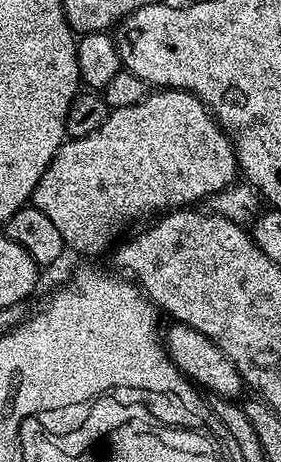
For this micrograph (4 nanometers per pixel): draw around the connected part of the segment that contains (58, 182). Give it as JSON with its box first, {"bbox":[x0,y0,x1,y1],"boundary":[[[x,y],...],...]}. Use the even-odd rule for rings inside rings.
{"bbox":[30,90,237,256],"boundary":[[[155,90],[144,96],[142,100],[138,100],[133,106],[108,111],[105,122],[101,122],[101,126],[97,126],[97,130],[93,130],[93,134],[89,134],[85,138],[71,138],[60,144],[59,149],[55,151],[55,157],[51,159],[51,164],[45,170],[45,174],[41,174],[41,178],[35,186],[35,193],[30,198],[30,203],[37,210],[41,210],[41,214],[45,214],[45,218],[50,218],[53,221],[53,226],[57,226],[64,245],[70,251],[72,248],[75,252],[84,252],[87,256],[95,256],[98,252],[105,251],[107,247],[110,249],[124,235],[124,233],[122,234],[123,228],[129,227],[134,220],[139,220],[142,216],[152,215],[151,217],[154,217],[156,214],[163,214],[168,210],[191,206],[196,203],[194,200],[206,201],[212,193],[230,185],[236,176],[237,161],[232,141],[227,133],[220,129],[215,117],[207,111],[203,101],[190,90]]]}

